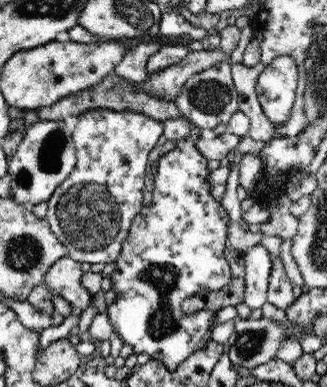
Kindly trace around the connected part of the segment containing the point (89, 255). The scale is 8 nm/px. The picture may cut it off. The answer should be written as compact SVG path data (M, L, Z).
M91 109L86 110L83 114L79 115L79 121L77 122L74 130L72 131L72 139L74 145L76 146L76 165L71 171L71 174L59 184L55 189L55 192L48 198L48 211L46 214L46 219L50 224L51 231L56 234L57 239L65 246L69 258L77 260L79 263L89 263L90 265L103 263L104 265L115 263L120 256L123 244L127 239L129 230L133 219L141 212L143 208L143 190L144 190L144 180L145 174L147 174L147 155L156 144L162 143L163 139L163 129L164 123L154 118L151 118L143 113L135 112L133 110L124 110L117 112L111 109Z

